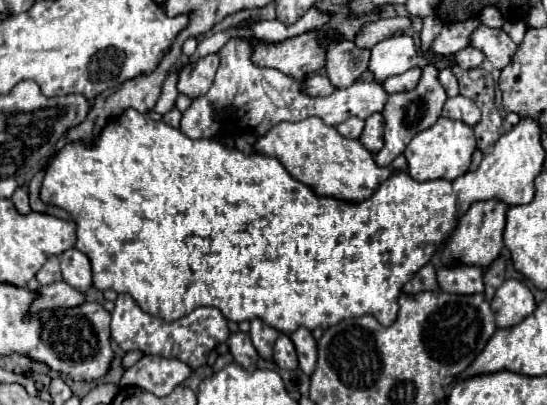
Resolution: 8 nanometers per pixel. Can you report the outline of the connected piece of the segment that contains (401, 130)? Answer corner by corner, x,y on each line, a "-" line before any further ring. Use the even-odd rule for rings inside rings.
429,63
429,65
425,65
421,69
421,79
419,79
419,83
417,83
417,87
413,91
403,91
403,93
389,95
389,99
385,103
385,109
383,109
383,117
385,117
385,147
379,153
375,153
375,163
377,165
381,165
381,167
391,165
391,161
409,145
409,141
417,133
433,127
433,123
439,119
443,103
447,101
447,93
441,87
437,75
439,75
437,65
-
395,147
399,149
399,153
393,153

